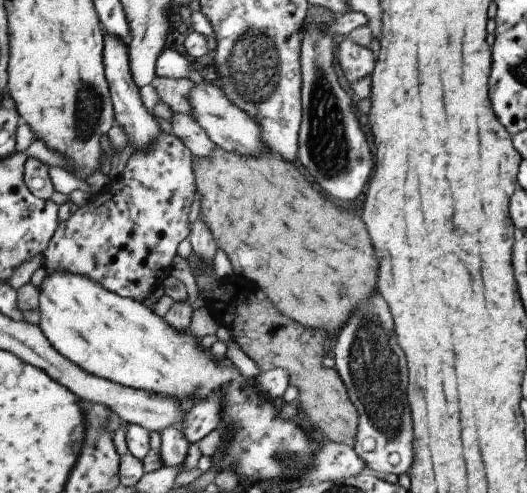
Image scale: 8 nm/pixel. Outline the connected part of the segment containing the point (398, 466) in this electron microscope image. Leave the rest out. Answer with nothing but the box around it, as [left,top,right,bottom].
[334,295,417,475]

